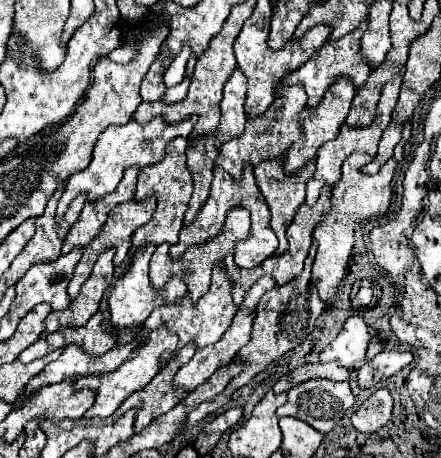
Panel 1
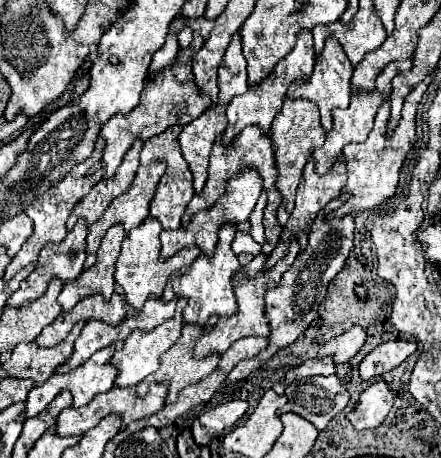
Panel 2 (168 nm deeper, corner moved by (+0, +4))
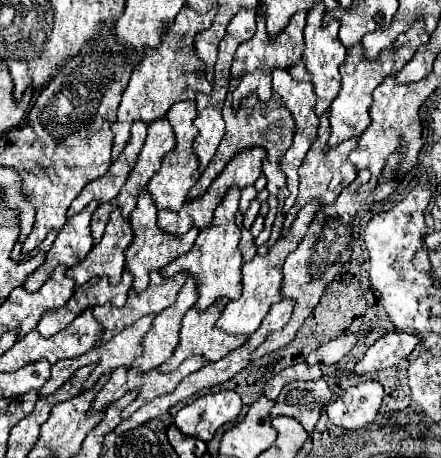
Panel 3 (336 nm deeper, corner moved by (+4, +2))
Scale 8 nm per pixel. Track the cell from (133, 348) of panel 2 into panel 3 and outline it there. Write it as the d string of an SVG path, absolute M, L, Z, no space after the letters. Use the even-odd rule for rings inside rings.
M188 275L184 287L178 293L176 303L156 315L152 329L148 331L148 335L142 341L144 353L140 355L140 359L136 359L136 363L134 363L136 369L150 371L150 369L160 367L162 363L166 363L172 357L172 353L180 341L182 317L190 307L194 307L196 299L198 299L196 279L192 279Z

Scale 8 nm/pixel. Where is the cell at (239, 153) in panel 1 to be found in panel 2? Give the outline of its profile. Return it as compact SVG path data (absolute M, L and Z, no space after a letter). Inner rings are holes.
M300 31L298 33L298 41L296 41L296 47L284 57L284 61L280 61L276 65L276 69L256 87L250 87L244 95L238 95L232 99L230 107L228 107L228 127L222 135L222 145L230 145L238 133L242 129L246 129L248 125L260 125L262 133L268 133L270 131L270 125L274 121L274 117L280 113L282 105L284 105L284 99L286 99L286 91L288 87L294 83L294 81L300 81L300 79L308 79L312 75L312 69L314 69L314 63L316 63L316 55L314 55L314 47L312 47L312 33L310 31Z

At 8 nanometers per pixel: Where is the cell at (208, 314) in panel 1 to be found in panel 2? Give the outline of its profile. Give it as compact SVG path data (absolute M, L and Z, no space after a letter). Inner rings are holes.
M224 225L218 233L218 243L216 243L216 251L212 257L200 255L188 269L178 271L174 277L170 277L164 293L162 293L162 301L172 301L172 299L188 299L188 305L184 307L184 323L198 323L198 325L206 325L210 321L210 317L232 317L236 313L236 297L234 297L234 287L232 287L232 273L240 267L234 251L232 251L232 239L236 235L236 225Z

